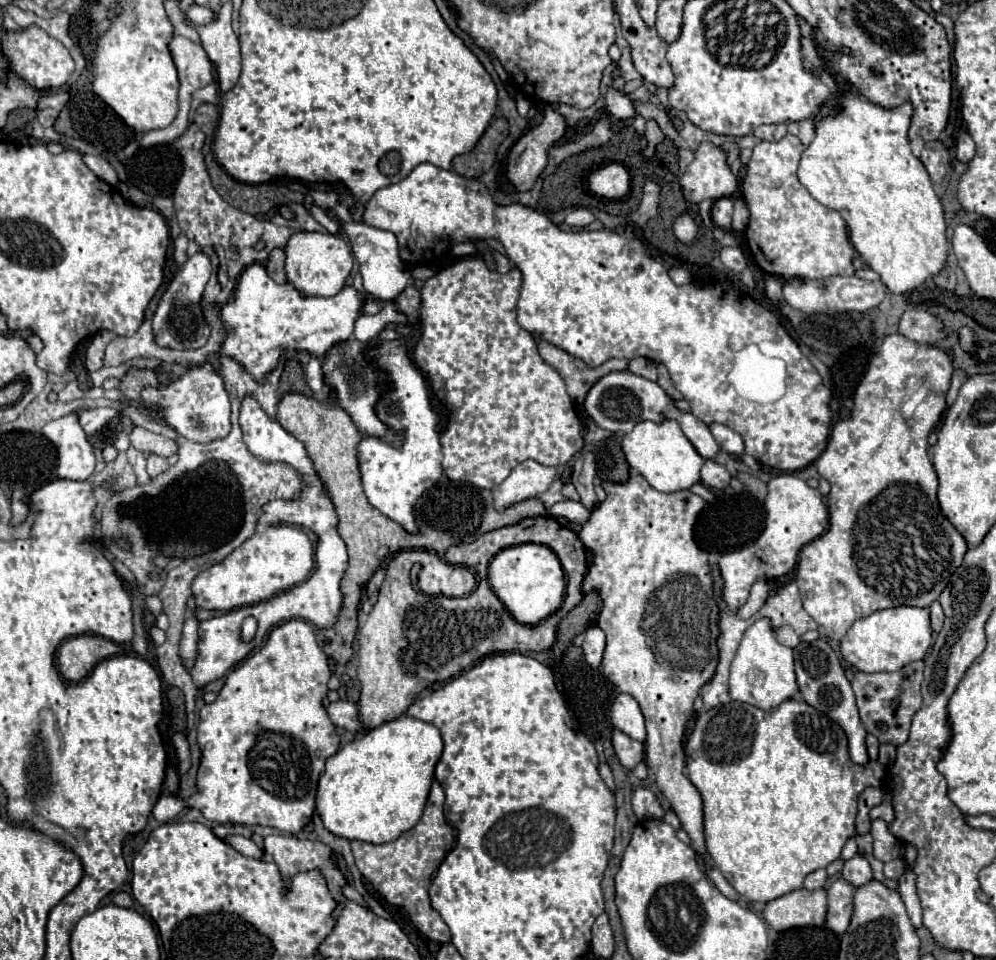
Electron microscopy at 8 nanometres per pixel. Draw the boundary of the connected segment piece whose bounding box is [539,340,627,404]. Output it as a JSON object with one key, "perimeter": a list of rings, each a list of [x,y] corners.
{"perimeter":[[[545,340],[539,342],[539,354],[549,366],[553,366],[563,376],[563,380],[567,384],[567,392],[577,404],[585,402],[587,392],[599,378],[603,378],[605,374],[617,372],[617,370],[625,370],[625,366],[627,366],[627,360],[613,358],[597,368],[587,368],[587,364],[583,360],[573,358],[565,350],[561,350]]]}

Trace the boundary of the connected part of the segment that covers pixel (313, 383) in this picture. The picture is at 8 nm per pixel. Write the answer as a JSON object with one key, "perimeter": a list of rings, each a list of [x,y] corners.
{"perimeter":[[[311,358],[307,368],[305,368],[305,378],[307,378],[307,386],[313,390],[313,392],[319,392],[325,384],[323,384],[323,372],[321,372],[321,366],[323,366],[323,358]]]}

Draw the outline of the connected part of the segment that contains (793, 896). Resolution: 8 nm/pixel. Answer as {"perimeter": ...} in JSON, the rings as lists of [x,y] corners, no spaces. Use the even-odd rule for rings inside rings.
{"perimeter":[[[793,890],[781,898],[771,900],[765,910],[765,922],[775,930],[795,926],[823,926],[827,916],[827,890]]]}

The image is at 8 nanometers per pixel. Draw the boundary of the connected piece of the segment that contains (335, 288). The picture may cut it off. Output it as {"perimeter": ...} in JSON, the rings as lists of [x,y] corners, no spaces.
{"perimeter":[[[321,232],[293,234],[285,246],[285,254],[287,254],[285,260],[287,282],[293,284],[301,296],[335,296],[345,286],[345,278],[353,268],[349,244],[333,234]]]}

